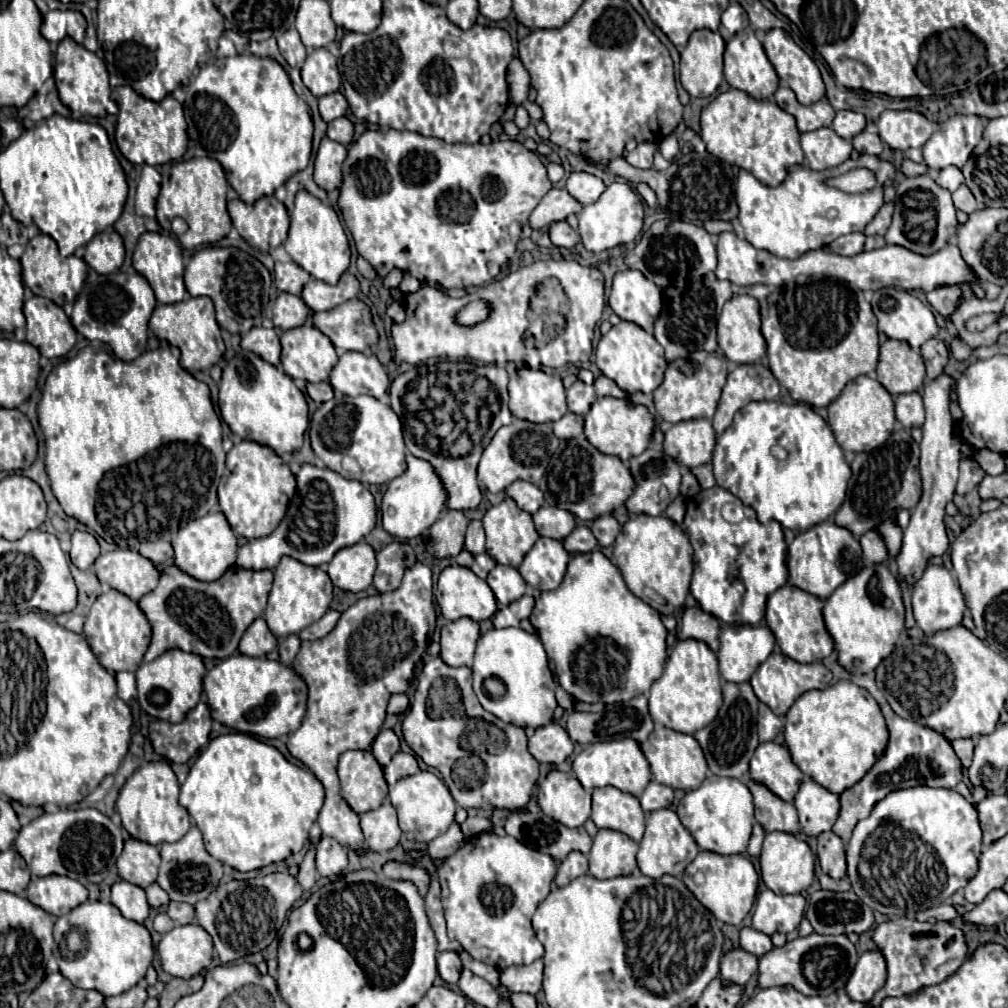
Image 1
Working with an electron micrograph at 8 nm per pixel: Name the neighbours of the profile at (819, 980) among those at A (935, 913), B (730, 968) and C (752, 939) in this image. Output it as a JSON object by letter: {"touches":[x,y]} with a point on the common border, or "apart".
{"A":"apart","B":{"touches":[757,968]},"C":{"touches":[766,952]}}

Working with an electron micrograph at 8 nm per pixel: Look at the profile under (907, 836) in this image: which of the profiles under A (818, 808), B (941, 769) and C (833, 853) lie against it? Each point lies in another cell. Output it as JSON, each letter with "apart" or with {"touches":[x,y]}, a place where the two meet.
{"A":"apart","B":{"touches":[890,792]},"C":{"touches":[846,861]}}

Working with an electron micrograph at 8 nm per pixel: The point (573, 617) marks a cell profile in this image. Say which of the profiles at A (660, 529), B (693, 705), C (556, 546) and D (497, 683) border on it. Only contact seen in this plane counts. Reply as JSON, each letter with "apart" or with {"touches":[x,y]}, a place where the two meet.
{"A":{"touches":[632,592]},"B":{"touches":[661,674]},"C":{"touches":[562,579]},"D":{"touches":[543,645]}}

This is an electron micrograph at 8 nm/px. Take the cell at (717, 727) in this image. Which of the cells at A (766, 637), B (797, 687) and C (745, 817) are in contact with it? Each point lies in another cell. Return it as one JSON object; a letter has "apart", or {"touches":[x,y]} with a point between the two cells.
{"A":{"touches":[735,682]},"B":{"touches":[754,692]},"C":{"touches":[726,776]}}

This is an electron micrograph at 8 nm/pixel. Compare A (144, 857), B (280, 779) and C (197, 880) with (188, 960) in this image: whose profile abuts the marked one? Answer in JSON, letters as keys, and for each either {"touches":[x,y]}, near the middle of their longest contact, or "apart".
{"A":"apart","B":"apart","C":"apart"}

